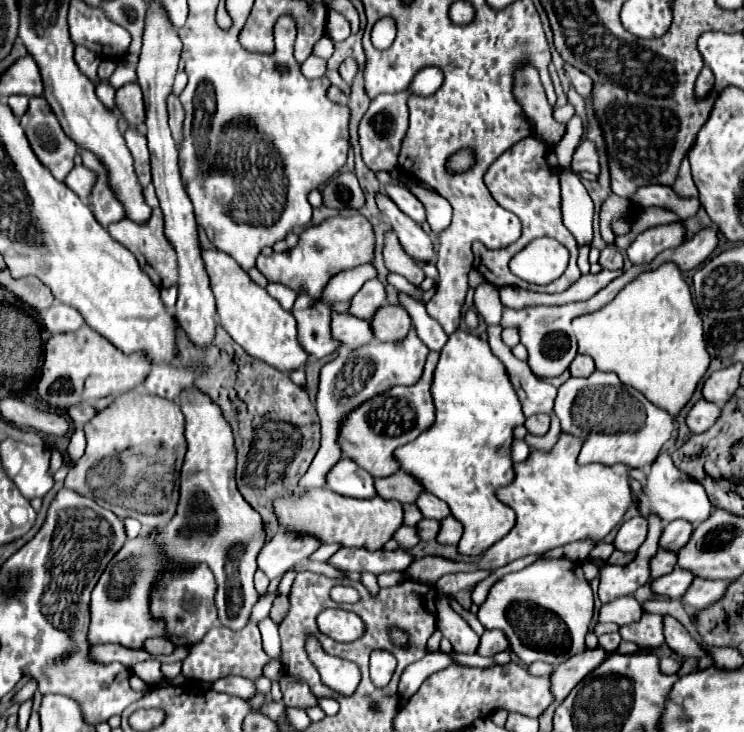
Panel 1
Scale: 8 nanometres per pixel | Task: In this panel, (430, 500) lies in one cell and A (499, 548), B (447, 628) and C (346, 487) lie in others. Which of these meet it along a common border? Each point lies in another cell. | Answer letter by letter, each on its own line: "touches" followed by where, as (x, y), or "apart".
A: apart
B: apart
C: apart

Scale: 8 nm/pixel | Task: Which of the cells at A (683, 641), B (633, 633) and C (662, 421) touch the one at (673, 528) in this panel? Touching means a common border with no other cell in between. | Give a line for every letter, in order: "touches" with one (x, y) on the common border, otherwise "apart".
A: apart
B: apart
C: apart

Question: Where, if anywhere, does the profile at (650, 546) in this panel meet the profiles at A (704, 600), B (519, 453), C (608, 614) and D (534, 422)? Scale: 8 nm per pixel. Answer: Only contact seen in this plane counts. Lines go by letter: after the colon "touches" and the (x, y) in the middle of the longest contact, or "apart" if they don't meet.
A: apart
B: apart
C: touches (617, 597)
D: apart

